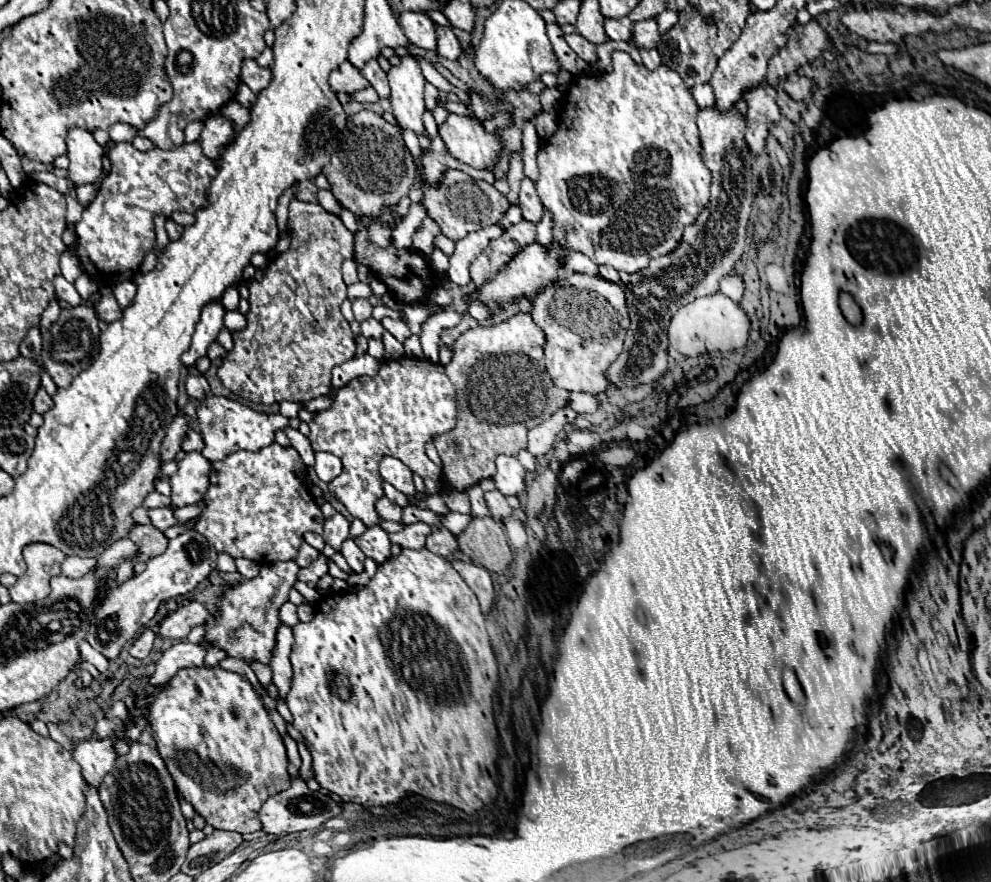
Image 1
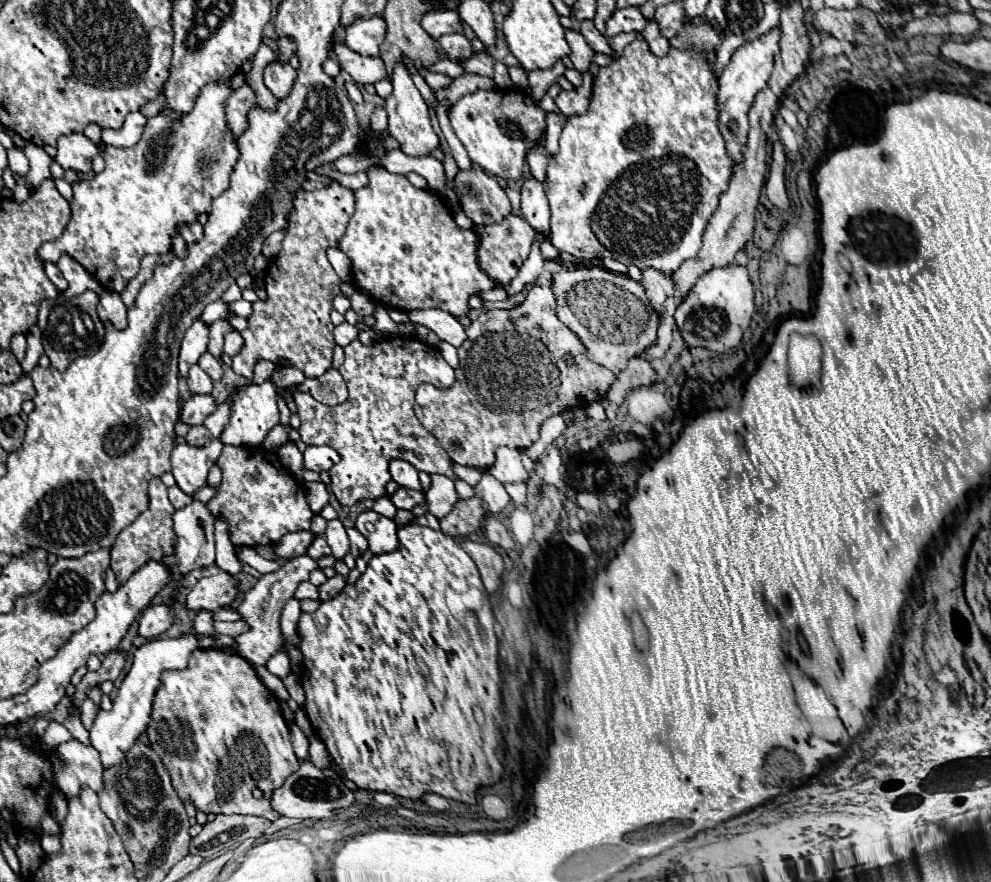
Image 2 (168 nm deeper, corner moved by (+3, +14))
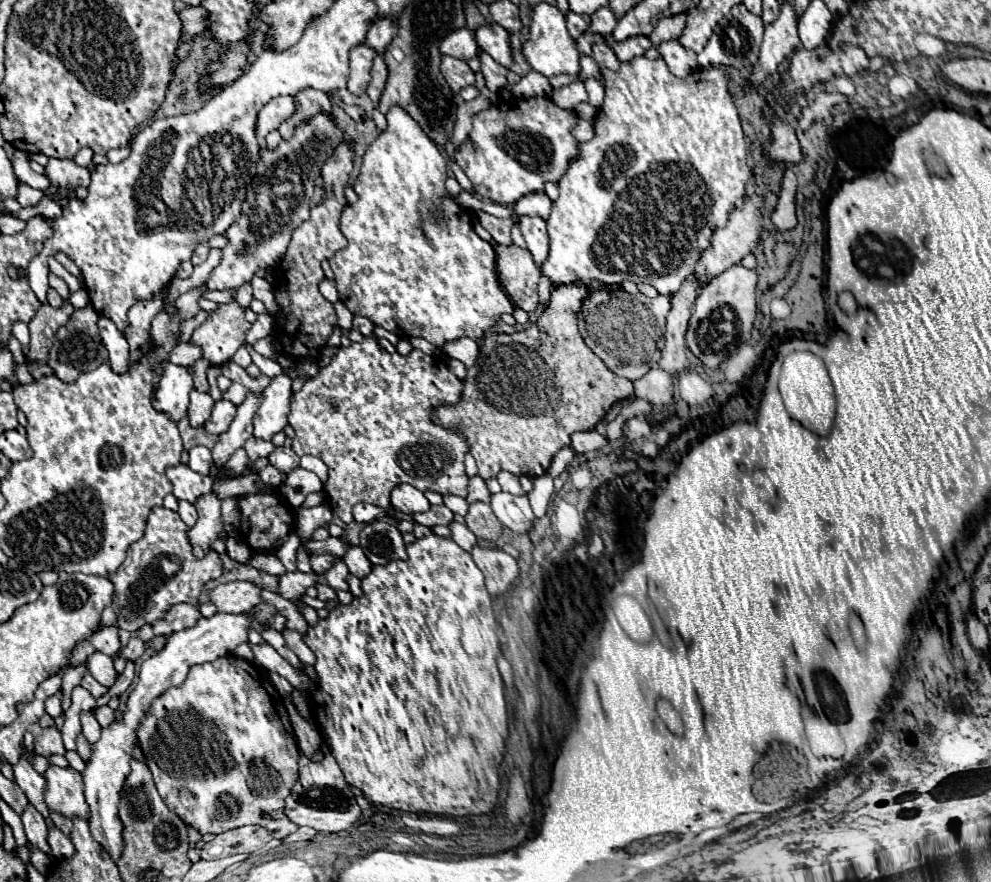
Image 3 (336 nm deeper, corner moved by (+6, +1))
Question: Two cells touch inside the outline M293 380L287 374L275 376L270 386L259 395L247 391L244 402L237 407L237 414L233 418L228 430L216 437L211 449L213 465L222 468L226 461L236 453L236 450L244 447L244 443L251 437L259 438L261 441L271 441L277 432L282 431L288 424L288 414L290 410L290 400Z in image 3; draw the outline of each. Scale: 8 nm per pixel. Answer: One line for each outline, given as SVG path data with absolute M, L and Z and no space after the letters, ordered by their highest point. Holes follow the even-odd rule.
M287 374L275 376L270 386L260 393L261 402L253 419L253 437L271 441L288 424L293 380Z
M247 391L244 402L237 407L237 414L233 418L228 430L216 437L211 449L213 465L222 468L226 461L244 447L249 438L253 437L253 419L256 409L261 402L261 395Z

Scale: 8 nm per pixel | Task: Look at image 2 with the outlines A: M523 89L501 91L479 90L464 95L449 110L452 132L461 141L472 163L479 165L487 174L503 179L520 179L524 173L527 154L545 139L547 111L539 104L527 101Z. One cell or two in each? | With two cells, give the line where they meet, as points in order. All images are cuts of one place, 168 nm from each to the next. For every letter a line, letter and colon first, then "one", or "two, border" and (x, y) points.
A: one

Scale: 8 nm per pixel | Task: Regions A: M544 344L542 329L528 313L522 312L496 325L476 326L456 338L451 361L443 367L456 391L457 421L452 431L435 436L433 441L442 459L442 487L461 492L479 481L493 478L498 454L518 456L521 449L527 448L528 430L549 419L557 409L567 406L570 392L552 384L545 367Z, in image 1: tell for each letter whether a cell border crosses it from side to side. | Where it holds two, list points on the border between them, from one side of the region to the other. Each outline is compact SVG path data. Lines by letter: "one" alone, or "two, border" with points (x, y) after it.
A: one

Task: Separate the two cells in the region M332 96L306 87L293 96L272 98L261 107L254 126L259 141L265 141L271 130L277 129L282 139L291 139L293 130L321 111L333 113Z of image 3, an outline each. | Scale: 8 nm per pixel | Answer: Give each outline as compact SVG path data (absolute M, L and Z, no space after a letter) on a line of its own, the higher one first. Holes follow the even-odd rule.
M306 87L293 95L296 111L290 115L290 119L282 122L277 130L282 135L282 139L291 139L293 130L300 123L308 121L313 115L321 111L333 113L332 96L317 90L317 88Z
M278 96L265 103L258 111L254 126L259 141L264 143L271 130L279 128L282 122L290 119L293 111L296 111L293 96Z

